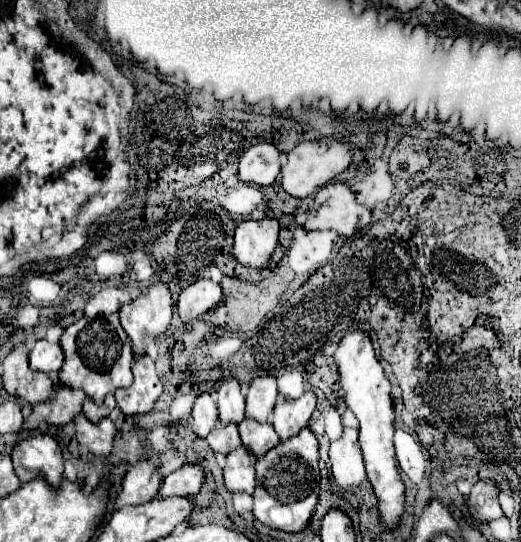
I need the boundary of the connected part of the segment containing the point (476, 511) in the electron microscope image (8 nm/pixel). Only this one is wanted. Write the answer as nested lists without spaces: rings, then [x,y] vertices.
[[[479,480],[469,496],[469,512],[473,518],[489,522],[503,516],[501,504],[499,504],[499,488],[493,480]]]

